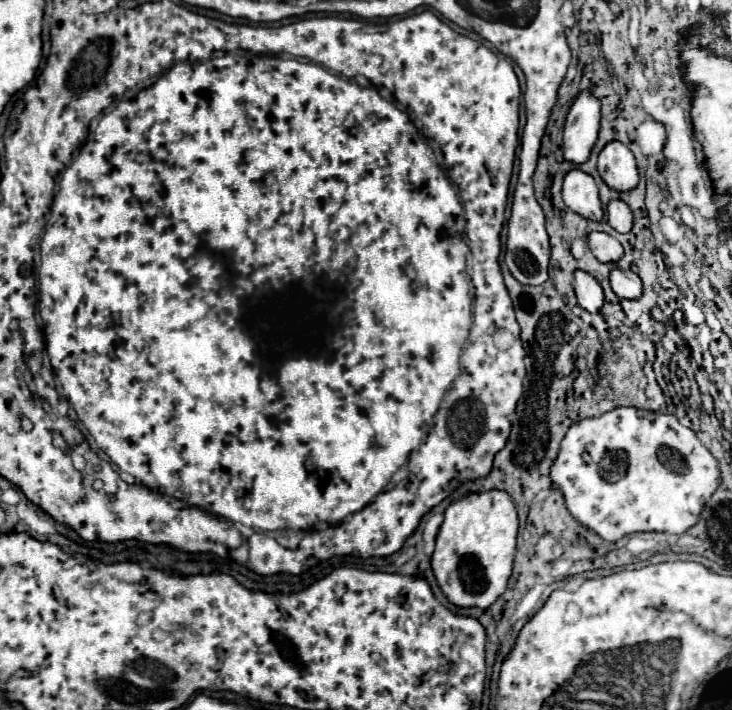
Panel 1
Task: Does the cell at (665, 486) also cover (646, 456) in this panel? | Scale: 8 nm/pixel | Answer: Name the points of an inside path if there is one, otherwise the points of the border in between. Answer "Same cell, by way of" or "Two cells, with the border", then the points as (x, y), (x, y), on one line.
Same cell, by way of (645, 476)

